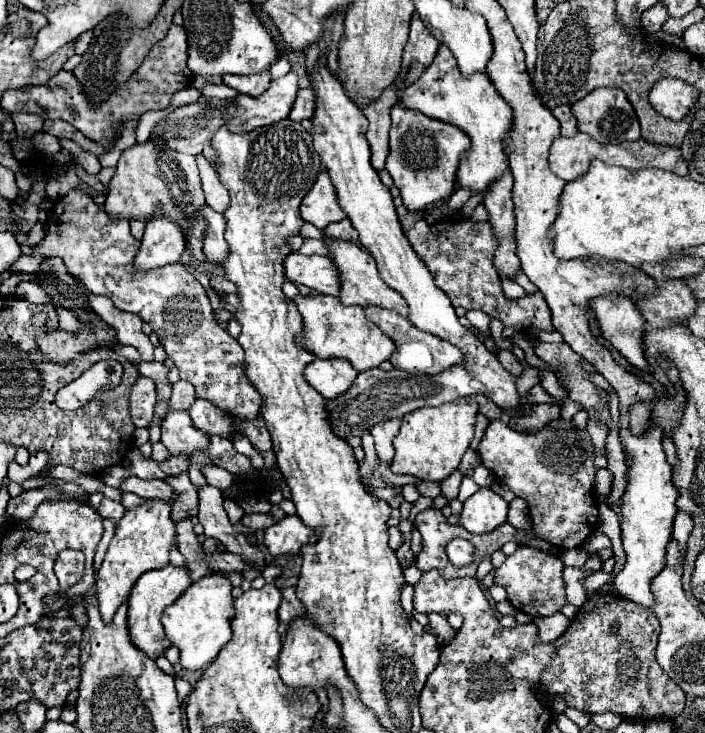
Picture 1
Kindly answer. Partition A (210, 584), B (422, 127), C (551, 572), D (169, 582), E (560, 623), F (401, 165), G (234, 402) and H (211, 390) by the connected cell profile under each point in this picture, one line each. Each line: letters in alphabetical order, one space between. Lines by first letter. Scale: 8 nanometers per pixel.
A
B F
C
D
E
G H

